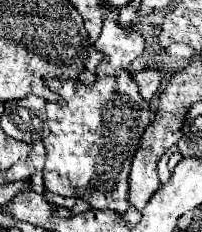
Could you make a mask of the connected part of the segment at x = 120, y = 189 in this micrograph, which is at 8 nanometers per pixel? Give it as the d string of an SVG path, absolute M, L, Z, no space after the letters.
M97 74L95 84L85 85L79 80L52 79L45 84L61 94L67 102L67 108L47 108L47 120L49 120L49 136L43 138L43 144L47 148L47 162L43 168L45 186L61 196L73 196L77 188L77 196L85 198L91 208L109 208L117 212L127 212L129 208L129 166L131 158L137 152L141 130L149 124L151 110L149 102L145 102L139 96L139 88L133 82L129 74Z

